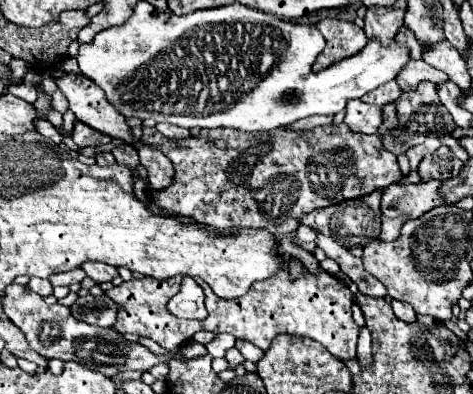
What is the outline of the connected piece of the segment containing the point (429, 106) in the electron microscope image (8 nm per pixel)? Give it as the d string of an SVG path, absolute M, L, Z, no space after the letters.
M419 82L417 88L403 92L393 104L397 108L399 126L397 126L397 130L393 130L393 134L383 138L385 148L393 154L407 152L411 146L421 144L429 136L445 136L445 134L455 130L455 122L453 122L451 114L447 112L447 108L441 104L441 100L437 96L437 88L433 82Z

